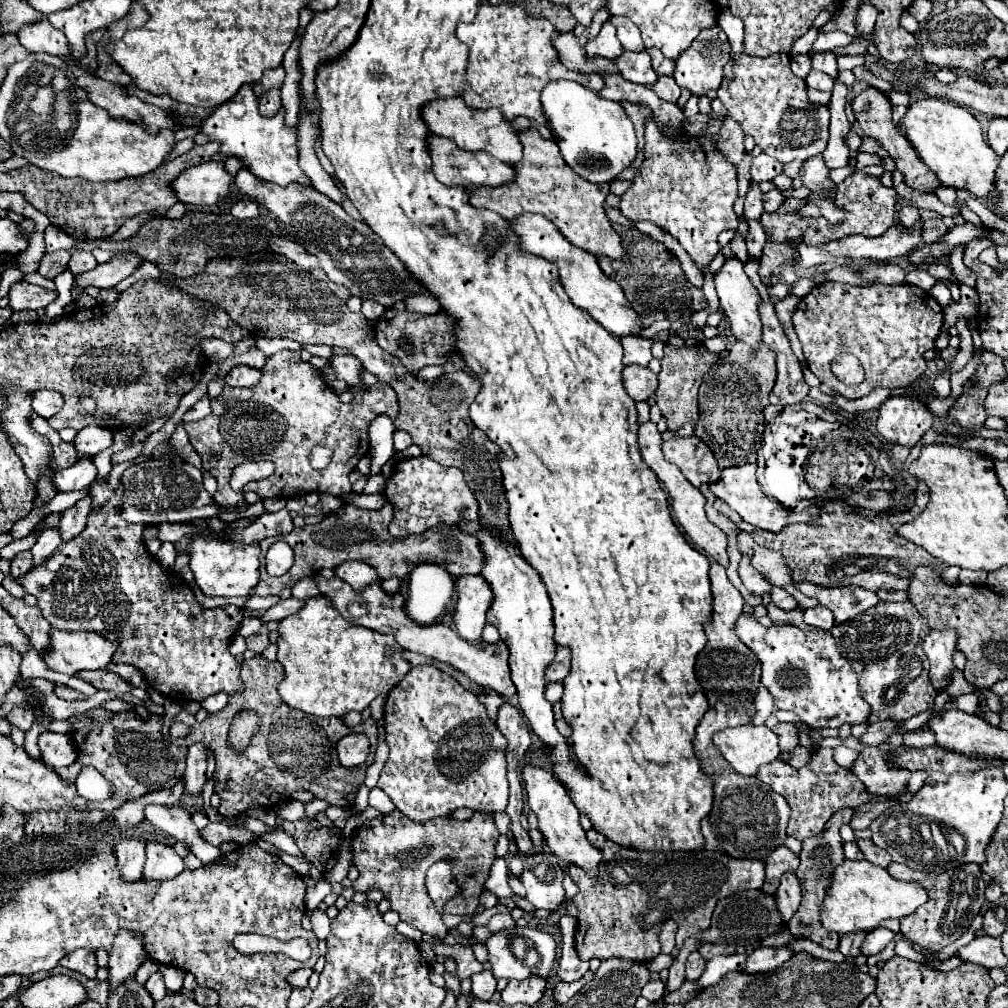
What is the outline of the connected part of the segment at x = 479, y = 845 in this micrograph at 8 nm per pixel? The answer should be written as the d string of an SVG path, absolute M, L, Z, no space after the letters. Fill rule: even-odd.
M393 811L383 819L365 821L353 835L351 851L353 865L359 869L359 879L353 881L355 891L383 891L385 899L391 903L391 909L399 913L401 921L417 927L419 931L435 937L445 937L449 931L441 921L439 911L435 909L431 897L425 889L425 869L435 863L439 857L457 859L453 873L459 873L457 883L463 887L457 897L445 903L443 913L453 915L473 915L479 907L479 897L485 889L491 863L495 859L495 843L499 831L491 813L473 813L471 819L459 821L453 817L435 817L431 821L411 821L401 811ZM473 867L475 875L465 875L465 869Z

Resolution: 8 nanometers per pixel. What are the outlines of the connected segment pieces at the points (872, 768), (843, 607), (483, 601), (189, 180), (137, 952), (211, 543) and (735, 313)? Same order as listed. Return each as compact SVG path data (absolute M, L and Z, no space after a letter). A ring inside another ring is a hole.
M865 747L859 759L853 763L855 775L865 783L871 793L877 795L901 795L907 789L911 771L895 767L887 761L887 751L879 747Z
M793 583L803 595L815 597L823 607L831 609L835 615L835 623L843 623L861 615L863 611L875 607L879 597L875 591L863 587L819 587L815 583Z
M463 575L455 579L455 627L463 639L479 641L485 625L485 613L493 601L489 583L481 575Z
M207 161L181 171L173 181L171 189L177 199L191 205L213 205L227 197L233 177L227 175L223 163Z
M119 929L113 941L113 949L109 953L111 987L117 987L127 977L131 977L145 959L147 953L143 949L143 935L129 929Z
M225 529L221 533L195 535L195 539L189 539L189 567L195 575L195 583L209 597L251 595L251 587L259 583L259 543L237 543L235 539L223 539L223 533Z
M727 259L723 269L715 275L715 287L717 287L717 295L721 301L721 309L725 311L727 321L731 323L731 333L735 335L735 339L745 341L751 349L757 349L761 343L761 333L763 333L763 325L761 325L761 317L759 317L759 291L753 287L751 279L745 275L743 265L737 259Z

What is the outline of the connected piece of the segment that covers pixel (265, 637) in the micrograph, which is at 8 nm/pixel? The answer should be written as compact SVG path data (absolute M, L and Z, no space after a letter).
M261 629L259 635L249 635L245 639L245 643L247 643L247 649L251 649L255 653L263 653L263 649L269 645L269 631Z

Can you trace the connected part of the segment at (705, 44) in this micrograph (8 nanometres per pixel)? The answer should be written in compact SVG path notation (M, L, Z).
M719 25L703 29L697 39L675 61L675 81L679 87L687 87L693 95L705 95L709 89L717 89L723 81L723 65L731 59L731 45Z

